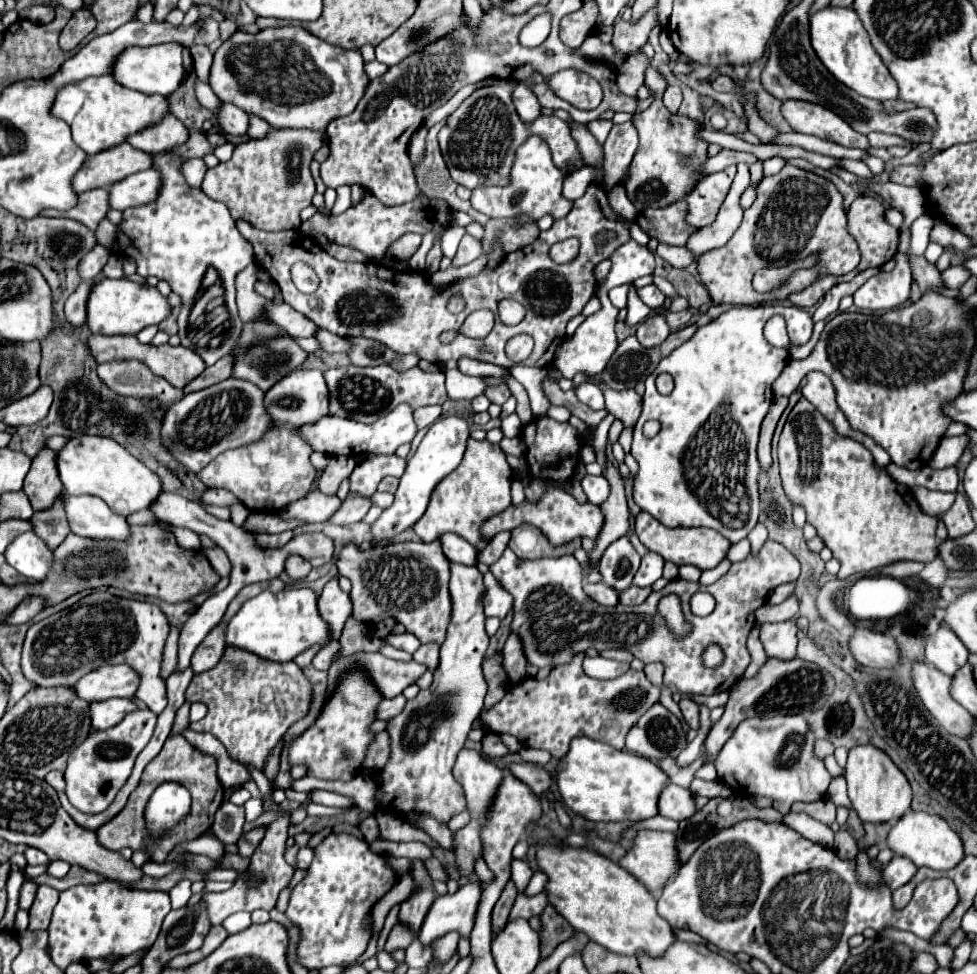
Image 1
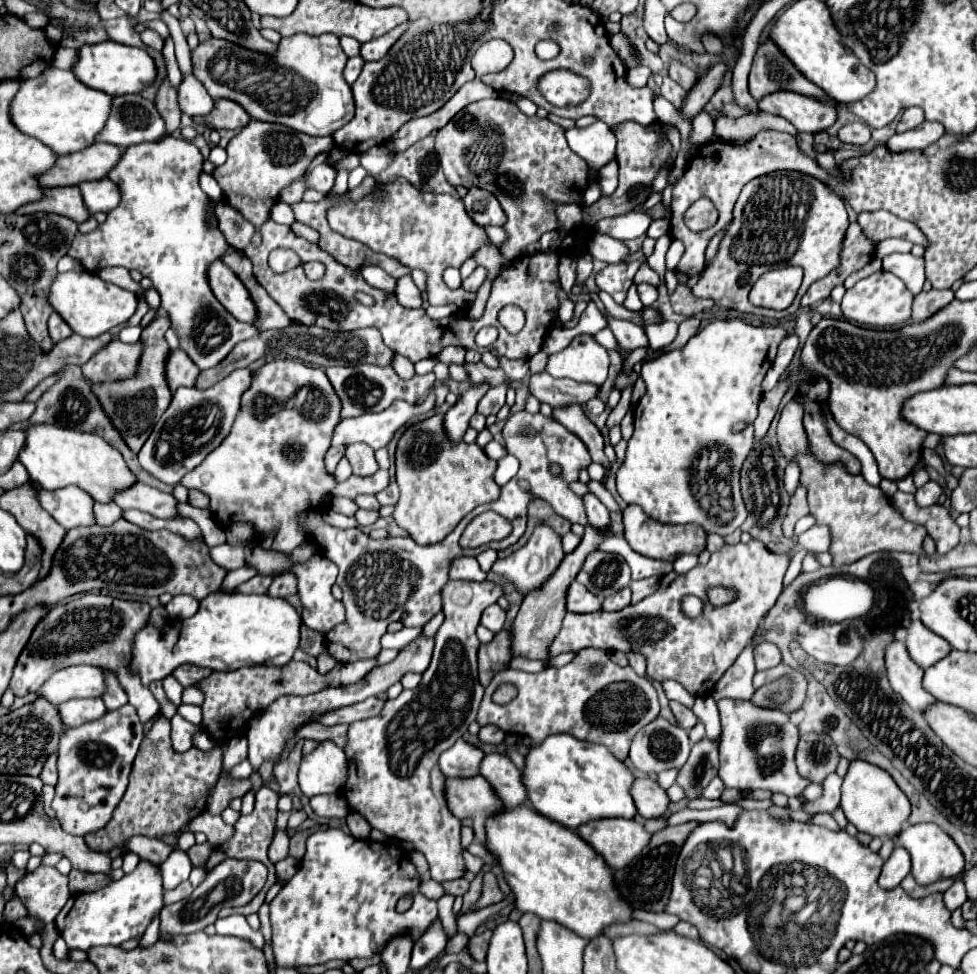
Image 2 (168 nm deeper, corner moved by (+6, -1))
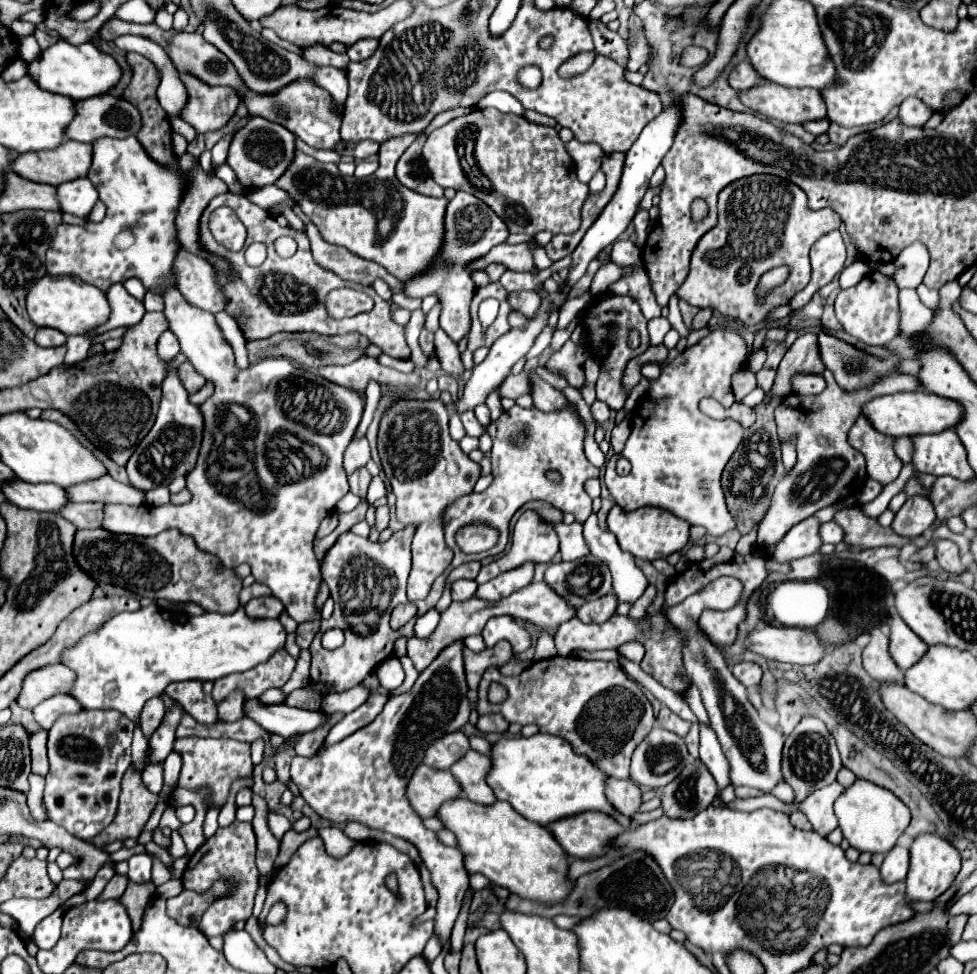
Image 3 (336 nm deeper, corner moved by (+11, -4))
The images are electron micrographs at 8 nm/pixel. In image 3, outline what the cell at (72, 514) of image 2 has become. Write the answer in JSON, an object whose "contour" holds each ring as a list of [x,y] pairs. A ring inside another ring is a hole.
{"contour":[[[18,477],[4,483],[2,493],[10,503],[20,509],[34,509],[34,511],[48,511],[56,513],[64,503],[68,503],[64,489],[56,487],[54,483],[26,483]]]}

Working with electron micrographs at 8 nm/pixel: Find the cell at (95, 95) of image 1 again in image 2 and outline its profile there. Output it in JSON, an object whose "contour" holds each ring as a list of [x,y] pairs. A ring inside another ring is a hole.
{"contour":[[[51,66],[37,78],[21,80],[21,88],[13,98],[11,116],[21,132],[45,140],[45,144],[51,146],[53,152],[57,152],[59,156],[67,156],[73,152],[81,152],[95,142],[95,136],[103,130],[105,122],[111,116],[111,108],[113,96],[85,86],[81,80],[75,78],[73,72]]]}

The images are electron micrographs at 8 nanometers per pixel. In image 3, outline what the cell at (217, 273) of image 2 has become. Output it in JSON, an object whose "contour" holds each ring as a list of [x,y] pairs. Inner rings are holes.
{"contour":[[[180,245],[172,271],[176,273],[176,285],[180,293],[190,305],[208,313],[224,311],[226,297],[214,283],[214,267],[208,261]]]}

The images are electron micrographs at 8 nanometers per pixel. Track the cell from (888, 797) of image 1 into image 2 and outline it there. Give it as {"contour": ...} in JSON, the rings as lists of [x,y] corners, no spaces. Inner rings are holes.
{"contour":[[[853,760],[849,764],[841,786],[841,808],[847,820],[855,824],[859,832],[889,838],[897,836],[911,812],[909,798],[903,794],[901,788],[897,788],[897,782],[891,778],[891,774],[865,760]]]}

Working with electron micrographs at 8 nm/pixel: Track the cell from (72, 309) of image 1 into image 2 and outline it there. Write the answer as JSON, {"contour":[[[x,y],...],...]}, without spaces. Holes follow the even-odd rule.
{"contour":[[[53,312],[51,318],[49,318],[49,334],[55,342],[61,342],[61,340],[69,338],[73,334],[73,330],[69,328],[69,324],[57,312]]]}

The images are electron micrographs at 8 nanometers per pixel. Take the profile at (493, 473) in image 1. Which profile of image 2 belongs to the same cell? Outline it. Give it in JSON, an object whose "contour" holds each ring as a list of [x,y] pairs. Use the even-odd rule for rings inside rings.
{"contour":[[[439,416],[407,428],[397,444],[395,460],[401,498],[395,504],[393,518],[417,544],[443,540],[475,506],[495,502],[501,496],[501,488],[493,480],[497,462],[477,444],[445,444]]]}

